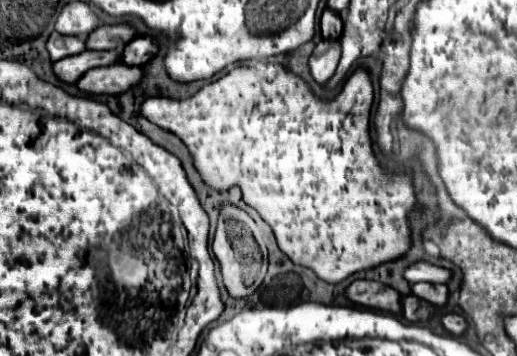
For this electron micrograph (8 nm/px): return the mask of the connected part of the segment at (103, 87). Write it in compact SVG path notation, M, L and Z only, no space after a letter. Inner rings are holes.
M112 64L108 68L92 68L78 78L76 86L84 94L122 94L142 76L142 68L128 68L124 64Z

